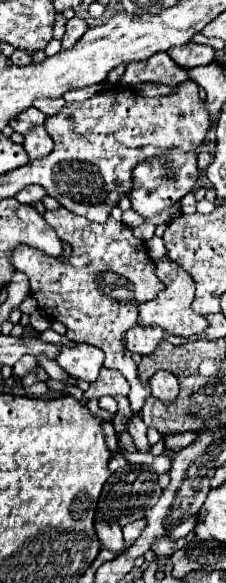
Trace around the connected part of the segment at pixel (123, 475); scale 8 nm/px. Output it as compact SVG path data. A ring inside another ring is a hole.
M127 464L125 468L119 468L117 472L113 472L107 478L107 482L101 490L97 514L95 514L95 530L97 530L97 536L103 544L103 548L109 548L111 552L125 550L121 528L133 520L143 518L145 512L157 504L157 500L161 496L157 478L159 478L159 474L155 470L151 470L149 466L141 466L141 464Z

